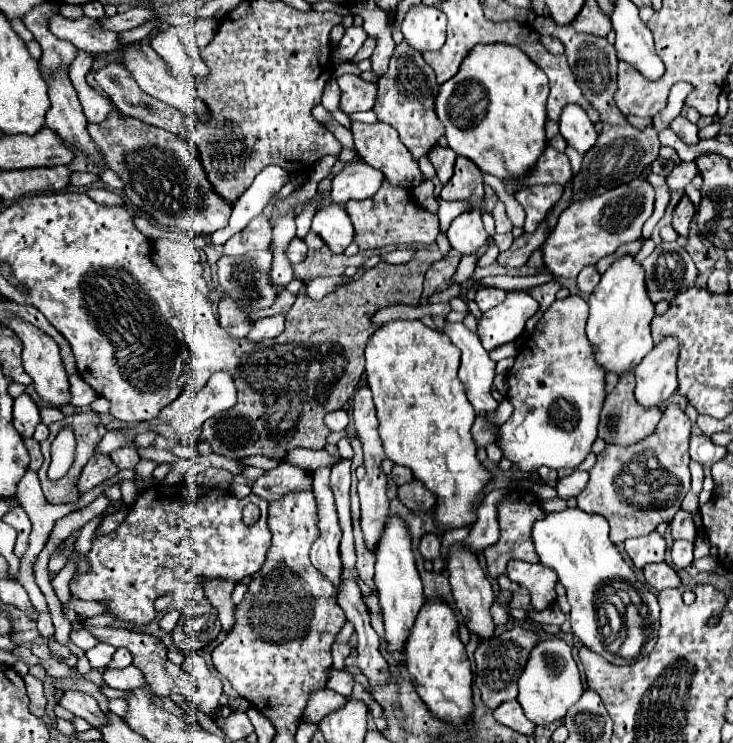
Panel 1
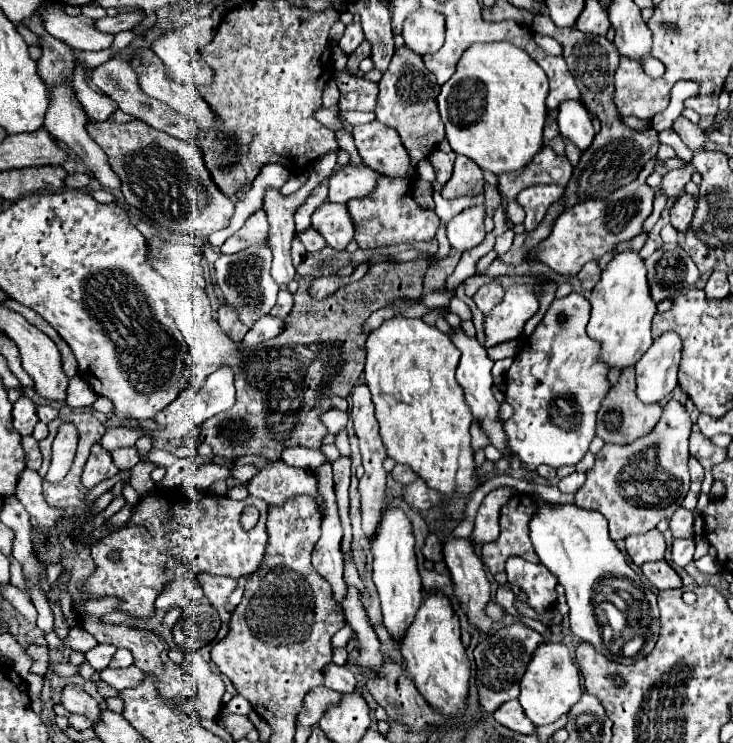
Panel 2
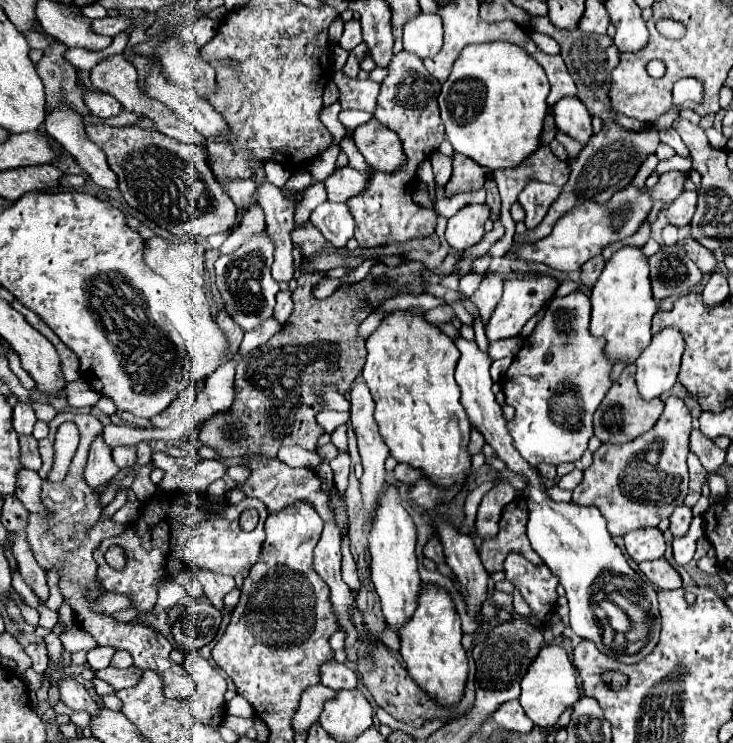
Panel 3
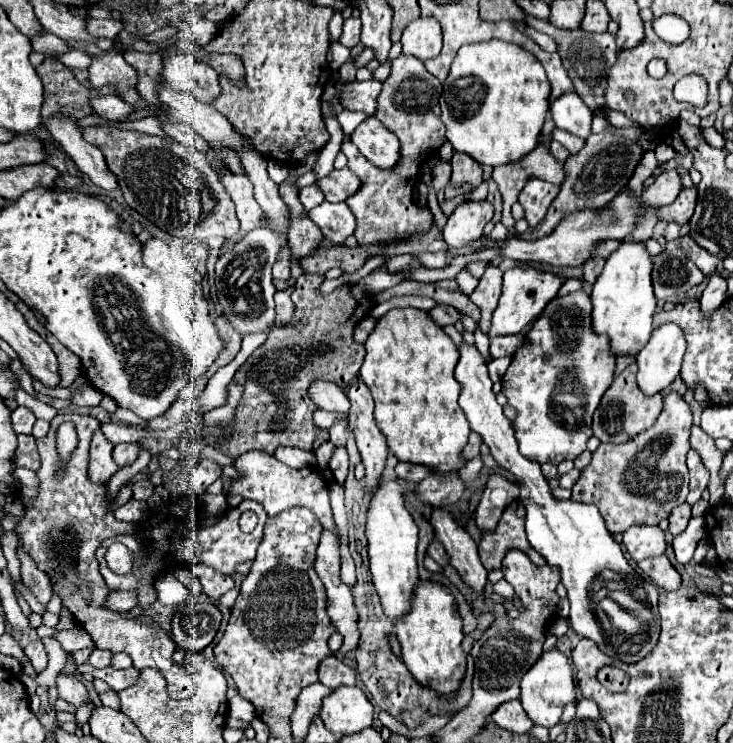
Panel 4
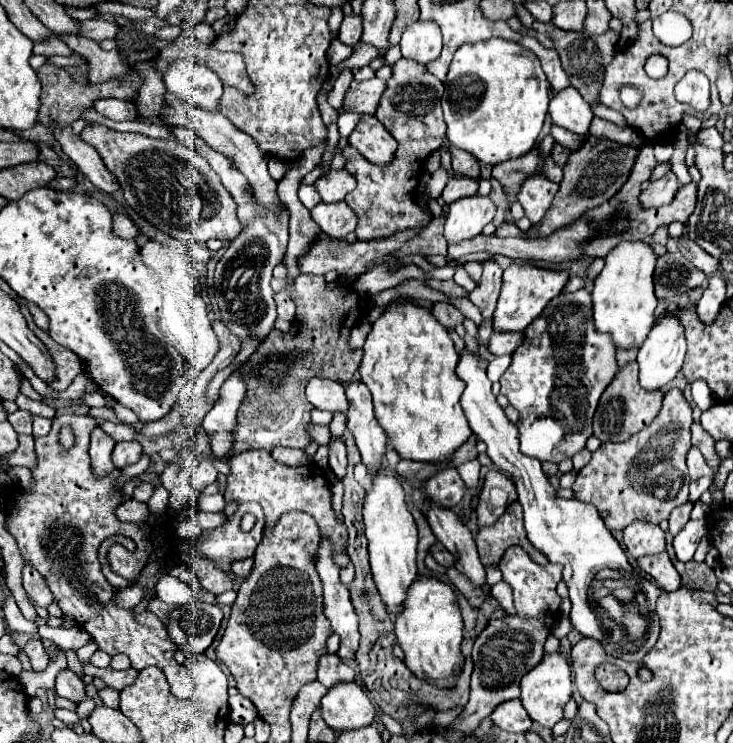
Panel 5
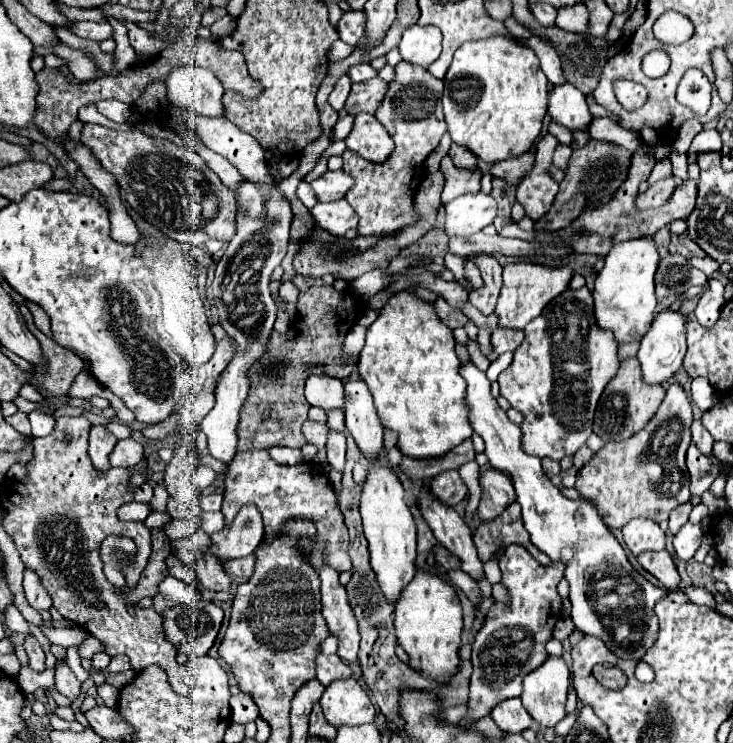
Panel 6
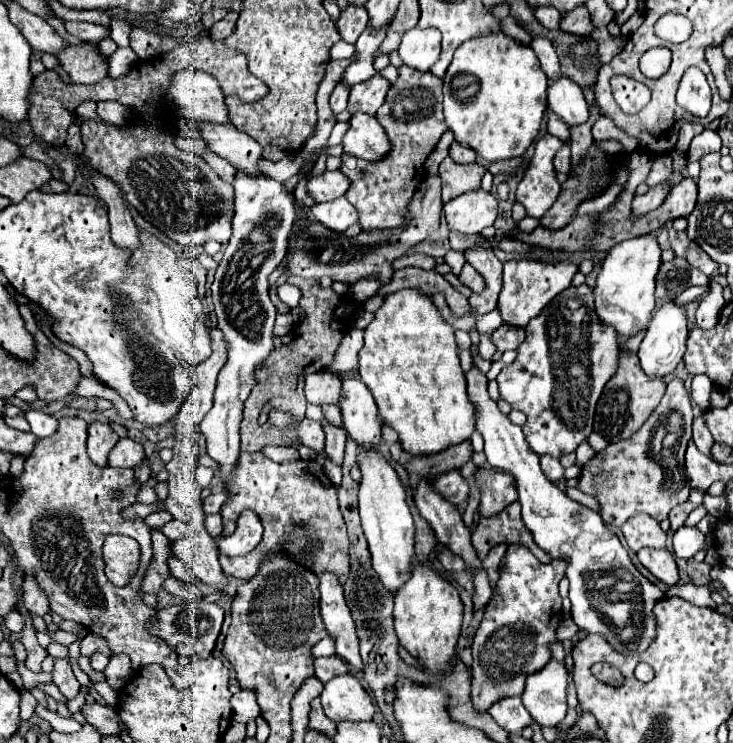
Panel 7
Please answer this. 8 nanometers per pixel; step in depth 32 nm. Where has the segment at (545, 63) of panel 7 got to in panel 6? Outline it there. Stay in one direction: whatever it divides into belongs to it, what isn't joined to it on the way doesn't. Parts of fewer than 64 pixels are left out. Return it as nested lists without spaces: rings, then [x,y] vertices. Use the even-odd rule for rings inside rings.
[[[532,36],[524,44],[536,52],[536,56],[542,64],[542,70],[552,84],[562,84],[566,80],[562,74],[562,68],[560,68],[560,58],[558,58],[558,54],[556,54],[556,50],[548,38],[544,40],[540,36]]]

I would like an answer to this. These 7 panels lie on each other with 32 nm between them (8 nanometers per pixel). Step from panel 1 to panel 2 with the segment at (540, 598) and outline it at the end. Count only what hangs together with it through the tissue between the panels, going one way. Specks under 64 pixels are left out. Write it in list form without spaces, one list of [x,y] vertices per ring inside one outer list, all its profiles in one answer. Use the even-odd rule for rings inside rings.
[[[508,558],[506,576],[510,584],[518,586],[526,594],[528,604],[538,614],[548,612],[556,604],[558,578],[554,578],[544,564],[532,564],[524,558]]]

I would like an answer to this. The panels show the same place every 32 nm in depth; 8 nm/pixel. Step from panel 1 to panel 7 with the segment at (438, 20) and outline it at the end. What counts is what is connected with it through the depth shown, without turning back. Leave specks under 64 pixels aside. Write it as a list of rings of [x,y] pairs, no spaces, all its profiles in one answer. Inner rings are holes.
[[[412,28],[404,34],[398,54],[406,66],[420,72],[430,72],[440,56],[440,32],[434,28]]]

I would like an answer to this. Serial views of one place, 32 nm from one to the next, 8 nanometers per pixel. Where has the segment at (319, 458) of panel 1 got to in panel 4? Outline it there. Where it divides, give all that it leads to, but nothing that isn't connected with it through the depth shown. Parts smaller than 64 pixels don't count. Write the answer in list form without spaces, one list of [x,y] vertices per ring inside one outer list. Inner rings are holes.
[[[276,448],[274,458],[292,466],[292,468],[300,468],[300,466],[316,466],[316,456],[314,452],[308,450],[300,450],[300,448]]]

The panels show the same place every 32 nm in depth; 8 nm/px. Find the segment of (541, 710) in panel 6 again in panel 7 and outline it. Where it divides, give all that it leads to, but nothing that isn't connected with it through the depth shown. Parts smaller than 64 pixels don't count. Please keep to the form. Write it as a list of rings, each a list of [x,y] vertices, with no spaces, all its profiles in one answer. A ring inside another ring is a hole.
[[[550,660],[548,666],[538,670],[536,674],[530,674],[526,680],[526,688],[522,692],[522,702],[530,716],[540,724],[540,726],[558,726],[566,718],[566,666],[558,660]]]

